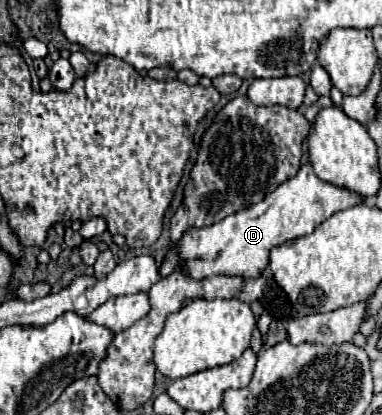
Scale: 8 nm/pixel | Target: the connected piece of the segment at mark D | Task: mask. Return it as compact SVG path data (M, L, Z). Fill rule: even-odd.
M306 163L300 167L296 177L278 185L276 191L268 193L260 203L236 211L214 225L186 229L184 237L174 245L178 267L196 281L212 275L256 279L268 267L268 253L274 245L310 235L332 213L358 203L364 203L360 193L318 179L312 171L312 165Z

